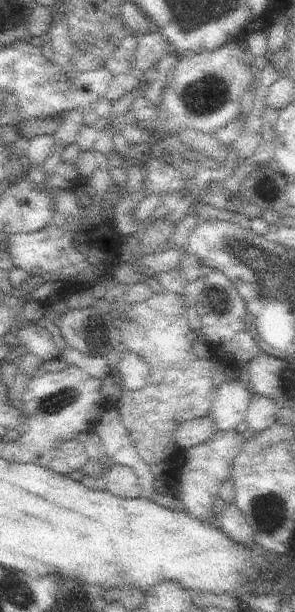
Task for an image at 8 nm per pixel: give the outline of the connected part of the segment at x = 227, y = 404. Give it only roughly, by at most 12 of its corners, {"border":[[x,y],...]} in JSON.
{"border":[[224,381],[208,411],[216,431],[246,421],[252,391],[244,381]]}

